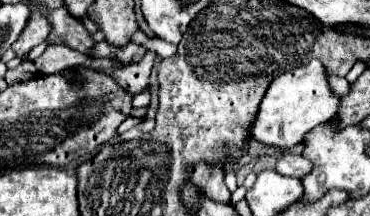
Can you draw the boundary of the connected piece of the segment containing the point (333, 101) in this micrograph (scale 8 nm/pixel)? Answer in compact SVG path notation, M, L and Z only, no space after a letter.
M311 59L307 65L287 71L279 75L275 81L271 81L267 95L259 105L259 119L255 119L253 139L267 145L277 145L279 149L291 149L303 141L303 135L307 131L335 117L339 107L341 97L333 93L333 89L329 87L323 63L319 59Z

